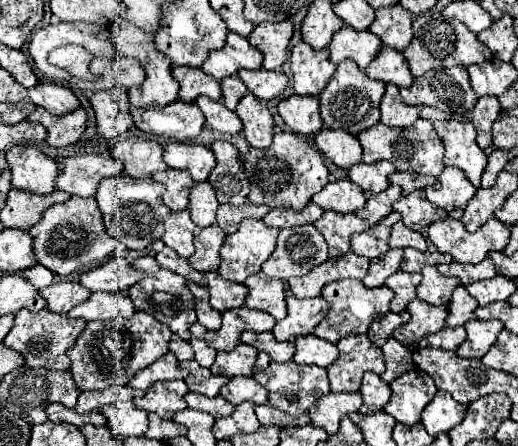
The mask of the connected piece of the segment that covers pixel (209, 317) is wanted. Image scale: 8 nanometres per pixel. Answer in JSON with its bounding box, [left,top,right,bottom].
[188,282,222,330]

